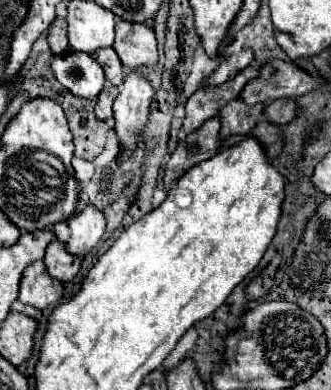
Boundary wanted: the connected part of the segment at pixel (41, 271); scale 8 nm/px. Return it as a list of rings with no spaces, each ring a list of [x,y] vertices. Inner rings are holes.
[[[44,261],[30,263],[20,279],[20,301],[38,309],[46,309],[48,305],[62,299],[64,287],[58,279],[50,277]]]

